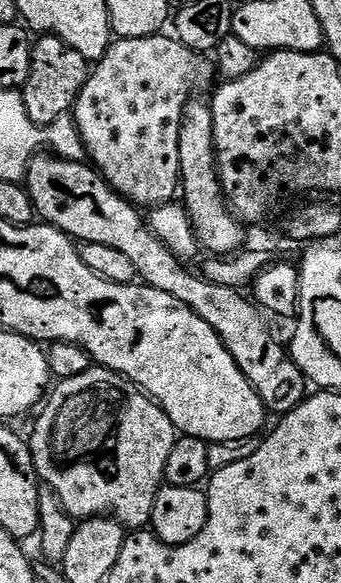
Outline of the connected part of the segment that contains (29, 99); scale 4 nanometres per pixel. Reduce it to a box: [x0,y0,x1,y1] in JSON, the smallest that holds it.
[23,34,91,129]

